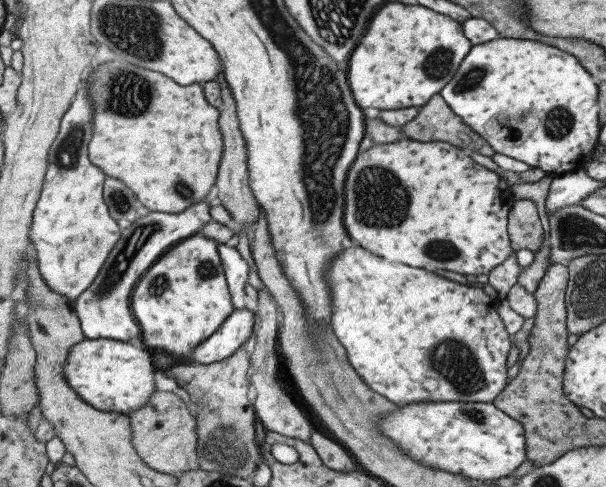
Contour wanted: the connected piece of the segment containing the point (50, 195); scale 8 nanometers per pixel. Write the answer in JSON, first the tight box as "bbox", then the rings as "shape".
{"bbox":[29,82,121,300],"shape":[[[83,82],[63,115],[60,129],[48,150],[48,166],[39,200],[29,229],[30,250],[36,253],[39,272],[51,291],[76,300],[91,286],[104,267],[106,258],[121,236],[121,228],[109,214],[103,196],[104,172],[88,157],[88,144],[93,136],[93,108],[87,100]]]}

